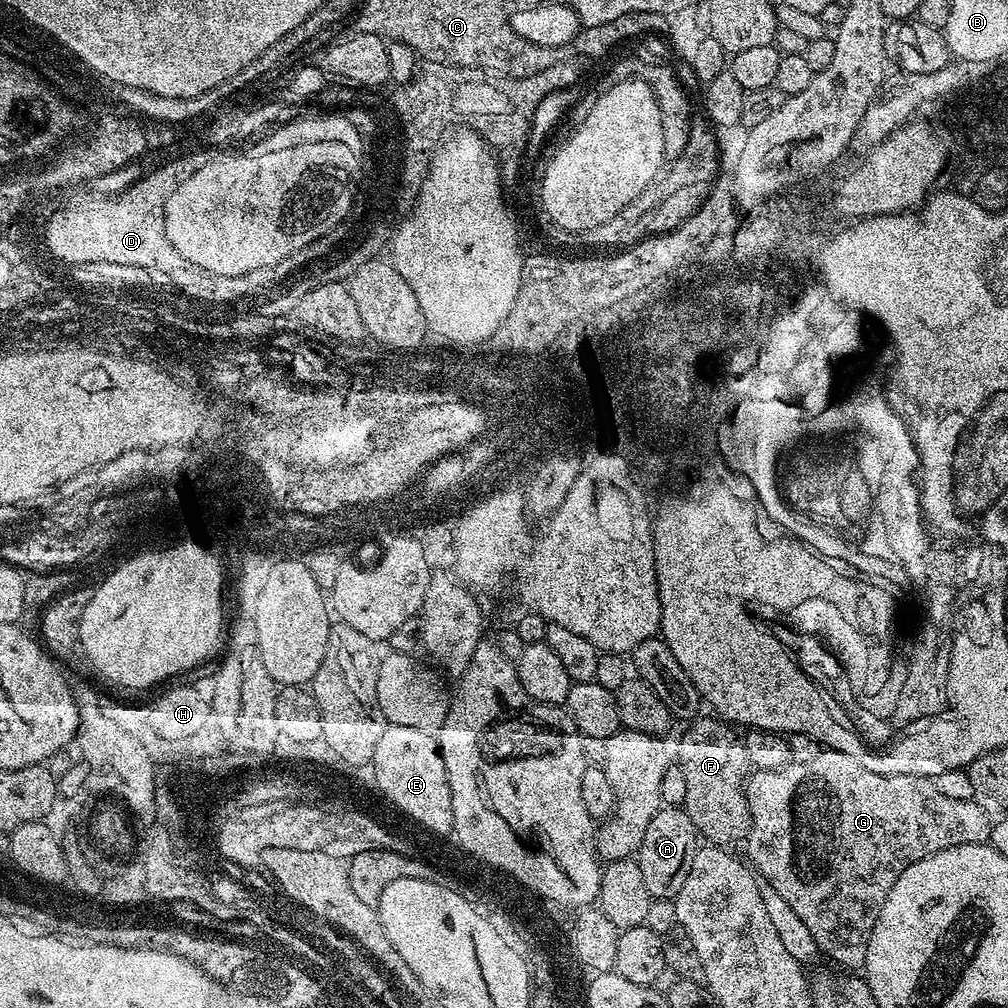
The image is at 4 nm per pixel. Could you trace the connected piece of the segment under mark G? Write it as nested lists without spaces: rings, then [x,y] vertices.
[[[833,748],[818,754],[818,758],[813,758],[810,762],[790,763],[784,768],[775,768],[765,772],[753,771],[748,778],[748,801],[750,802],[750,814],[752,815],[752,825],[750,834],[746,841],[748,847],[747,859],[751,867],[755,869],[759,876],[766,878],[778,894],[782,894],[782,899],[789,904],[790,910],[802,918],[811,937],[817,943],[819,951],[836,964],[841,964],[844,968],[863,969],[866,962],[866,950],[870,942],[870,934],[874,930],[874,922],[878,922],[878,914],[890,898],[890,890],[894,890],[894,882],[902,874],[902,870],[910,870],[914,862],[922,862],[922,858],[930,858],[930,854],[938,854],[942,850],[950,850],[954,846],[970,846],[971,844],[987,844],[990,838],[990,830],[994,823],[994,817],[978,802],[970,800],[957,800],[949,798],[938,791],[935,779],[926,776],[911,776],[910,774],[889,774],[887,771],[879,770],[875,772],[874,767],[862,762],[857,762],[855,758],[850,758],[850,754],[842,754]]]

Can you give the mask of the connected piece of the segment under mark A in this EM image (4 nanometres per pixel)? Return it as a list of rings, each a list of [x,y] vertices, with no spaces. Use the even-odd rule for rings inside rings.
[[[664,806],[661,807],[658,814],[654,814],[654,822],[650,822],[650,826],[646,826],[646,835],[642,838],[642,846],[638,853],[646,887],[649,888],[654,900],[676,899],[678,890],[682,890],[682,886],[690,874],[690,862],[694,862],[697,847],[696,827],[684,813],[683,807]]]

